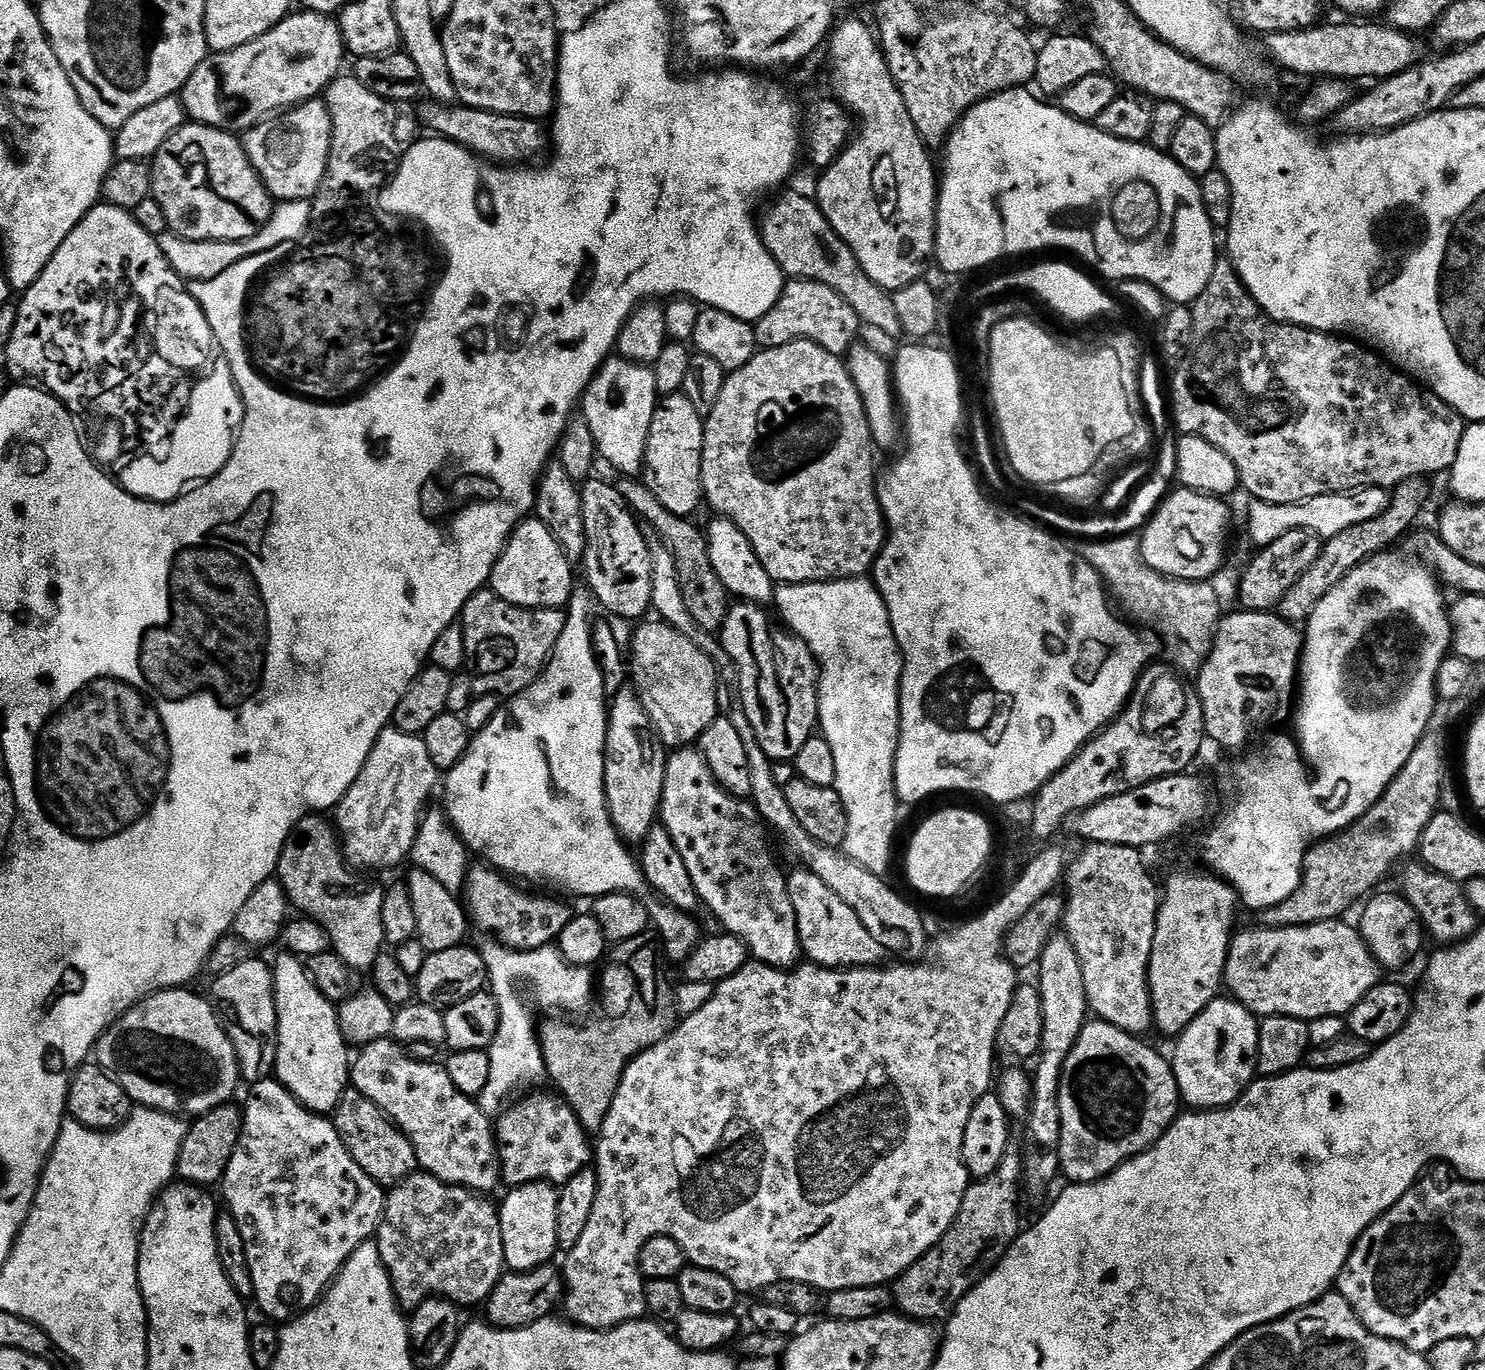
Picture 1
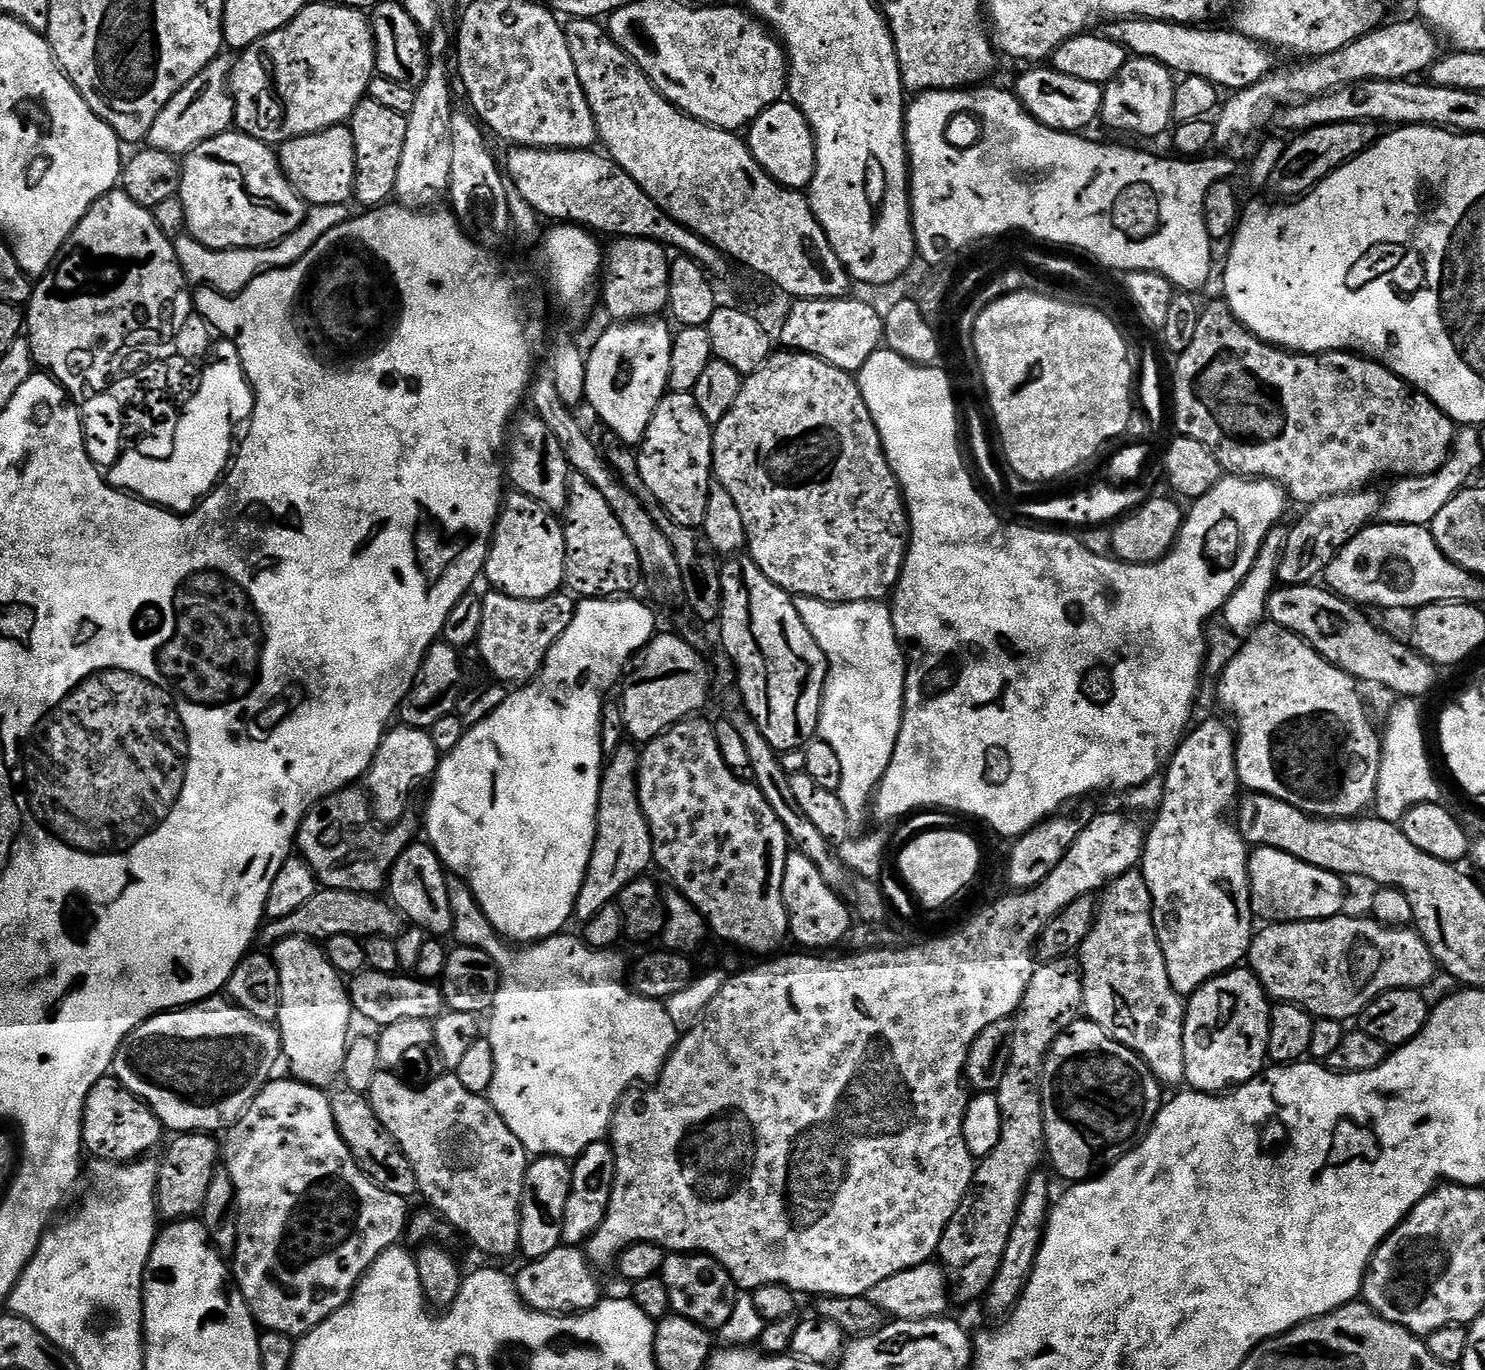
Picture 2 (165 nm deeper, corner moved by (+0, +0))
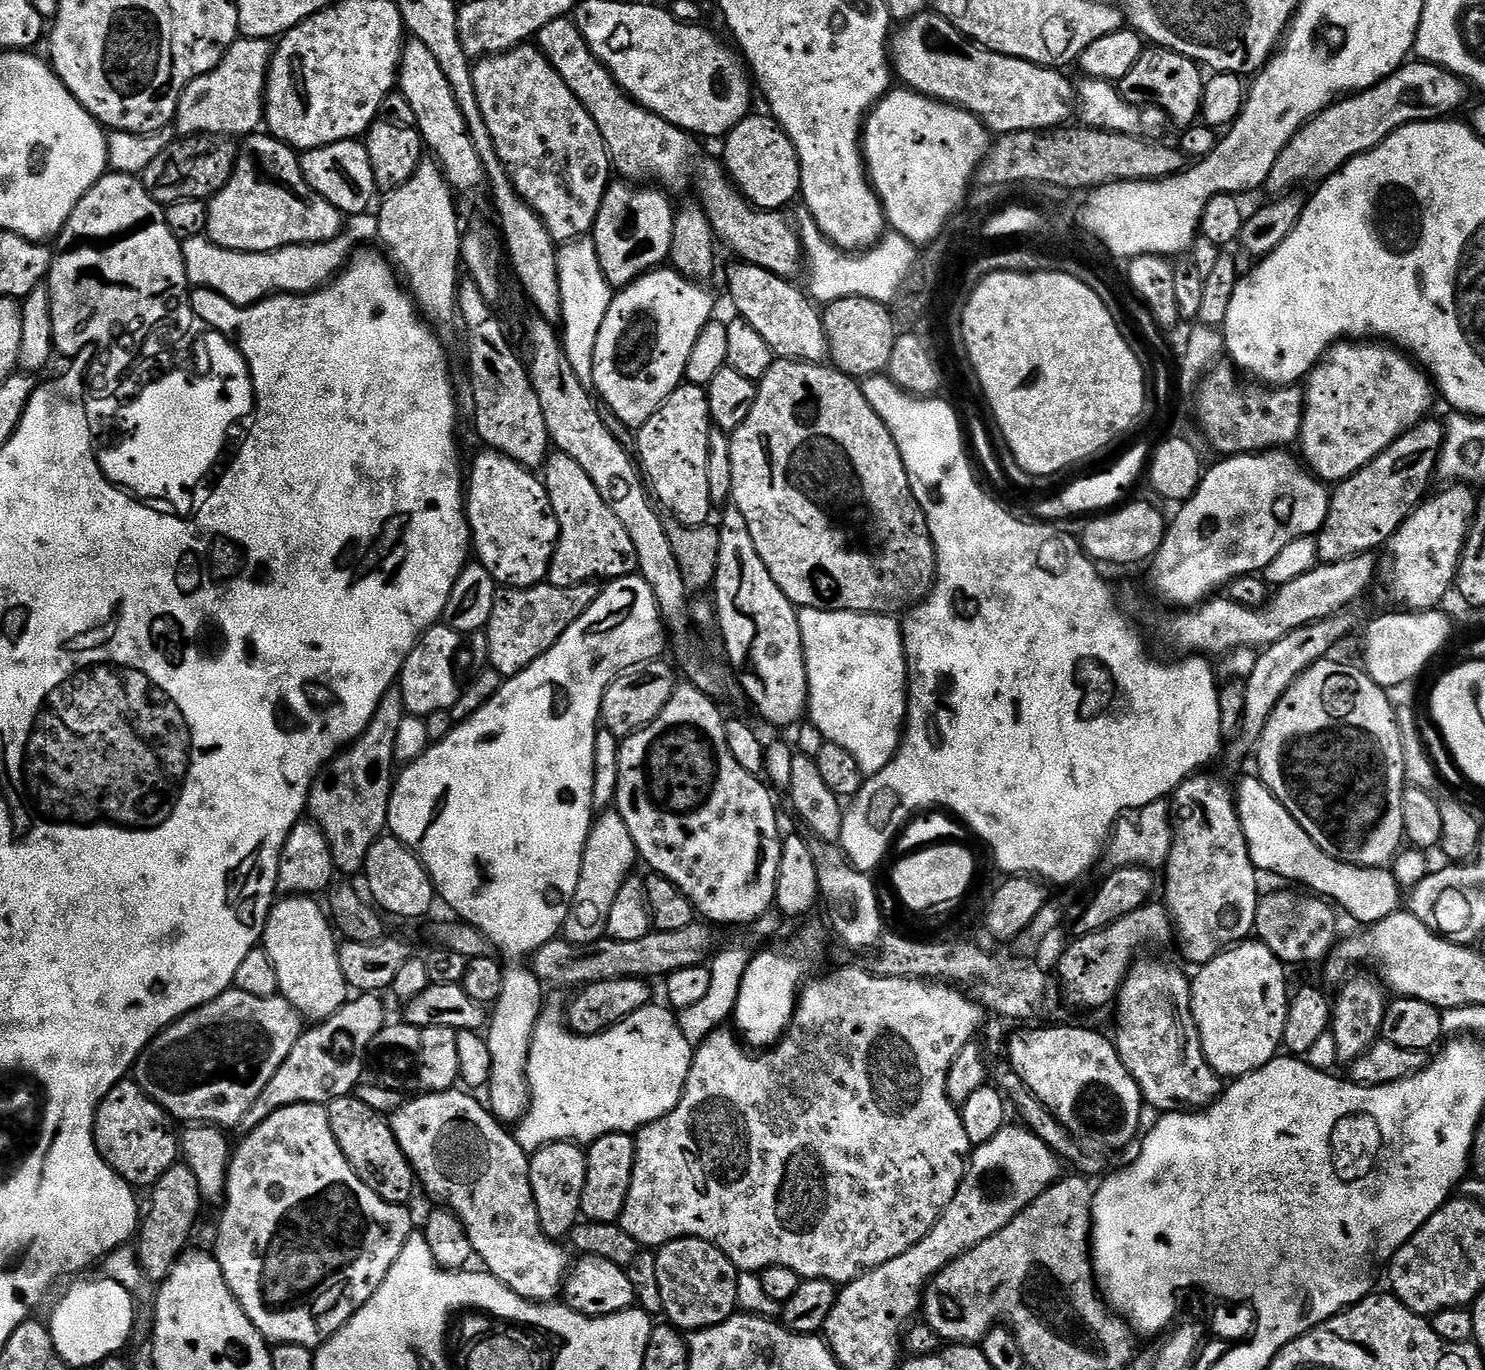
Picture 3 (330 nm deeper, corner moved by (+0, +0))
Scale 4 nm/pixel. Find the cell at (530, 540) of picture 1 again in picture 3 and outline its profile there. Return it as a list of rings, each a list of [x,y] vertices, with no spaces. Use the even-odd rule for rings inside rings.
[[[483,450],[472,464],[466,480],[466,511],[468,526],[472,530],[475,559],[496,579],[497,585],[506,588],[533,588],[548,579],[550,562],[560,537],[558,518],[548,497],[548,487],[535,471],[523,468],[501,452]]]

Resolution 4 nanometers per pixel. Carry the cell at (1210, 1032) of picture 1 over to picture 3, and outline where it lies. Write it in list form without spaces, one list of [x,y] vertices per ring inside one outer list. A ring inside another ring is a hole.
[[[1241,942],[1197,972],[1191,981],[1192,1013],[1206,1062],[1216,1075],[1248,1076],[1276,1059],[1284,1042],[1290,999],[1286,965],[1265,944]]]

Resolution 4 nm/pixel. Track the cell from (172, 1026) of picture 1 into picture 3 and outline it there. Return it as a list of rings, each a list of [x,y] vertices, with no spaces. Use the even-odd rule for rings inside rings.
[[[233,986],[159,1032],[137,1058],[134,1079],[150,1099],[164,1107],[173,1121],[188,1120],[184,1122],[196,1126],[215,1126],[221,1130],[235,1129],[242,1118],[246,1118],[246,1110],[254,1106],[258,1094],[262,1094],[266,1082],[274,1078],[278,1066],[286,1062],[286,1054],[294,1050],[294,1042],[298,1042],[301,1031],[300,1011],[290,1006],[283,996],[277,994],[258,998]]]

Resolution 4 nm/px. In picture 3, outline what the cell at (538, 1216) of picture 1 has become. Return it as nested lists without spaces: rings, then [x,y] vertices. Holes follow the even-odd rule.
[[[571,1142],[547,1144],[545,1148],[539,1148],[531,1153],[528,1177],[534,1190],[534,1202],[538,1206],[540,1225],[544,1233],[557,1242],[563,1241],[581,1219],[580,1203],[582,1186],[586,1186],[587,1165],[588,1157],[585,1149]]]

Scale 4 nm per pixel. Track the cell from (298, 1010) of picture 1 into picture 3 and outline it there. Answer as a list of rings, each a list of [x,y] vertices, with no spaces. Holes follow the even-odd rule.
[[[311,896],[277,899],[268,913],[262,946],[270,954],[270,962],[274,962],[279,995],[299,1010],[305,1021],[329,1020],[349,999],[350,989],[346,978],[342,978],[342,966],[338,966],[338,936],[319,899]]]

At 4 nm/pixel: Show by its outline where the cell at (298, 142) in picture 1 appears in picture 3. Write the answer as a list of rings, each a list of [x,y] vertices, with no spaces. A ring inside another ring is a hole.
[[[359,139],[343,140],[321,148],[307,149],[300,156],[300,169],[313,192],[322,194],[345,217],[362,216],[378,196],[374,166],[370,166],[370,154]]]

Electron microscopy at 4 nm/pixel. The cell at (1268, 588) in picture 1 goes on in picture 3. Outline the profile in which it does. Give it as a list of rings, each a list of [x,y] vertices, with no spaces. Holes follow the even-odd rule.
[[[1425,418],[1412,431],[1399,436],[1358,474],[1331,489],[1326,522],[1315,537],[1320,564],[1333,564],[1383,549],[1419,504],[1429,495],[1428,483],[1437,475],[1446,428]]]

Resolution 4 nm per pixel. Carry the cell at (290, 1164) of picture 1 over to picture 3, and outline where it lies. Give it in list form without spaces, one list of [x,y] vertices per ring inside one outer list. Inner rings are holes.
[[[323,1104],[286,1106],[270,1114],[270,1118],[262,1122],[262,1126],[258,1126],[243,1138],[245,1140],[240,1145],[235,1145],[232,1162],[228,1165],[228,1195],[222,1205],[224,1213],[220,1216],[220,1229],[216,1232],[215,1258],[220,1264],[226,1286],[269,1345],[293,1344],[315,1350],[327,1342],[371,1298],[378,1286],[382,1286],[382,1278],[386,1278],[390,1266],[394,1266],[398,1254],[402,1254],[406,1238],[414,1231],[412,1216],[405,1205],[391,1204],[378,1198],[378,1194],[374,1194],[374,1190],[370,1190],[370,1186],[366,1186],[366,1182],[358,1178],[334,1138],[334,1130],[330,1130],[328,1110]]]

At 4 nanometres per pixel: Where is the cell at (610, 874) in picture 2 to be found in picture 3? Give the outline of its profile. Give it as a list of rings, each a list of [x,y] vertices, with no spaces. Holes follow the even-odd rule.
[[[615,810],[599,813],[588,831],[582,854],[582,870],[578,874],[578,890],[574,890],[572,910],[562,929],[563,939],[571,944],[592,944],[605,939],[614,898],[618,898],[622,882],[633,875],[635,864],[638,864],[638,853],[634,838],[630,838],[630,826],[626,826],[622,814]]]

